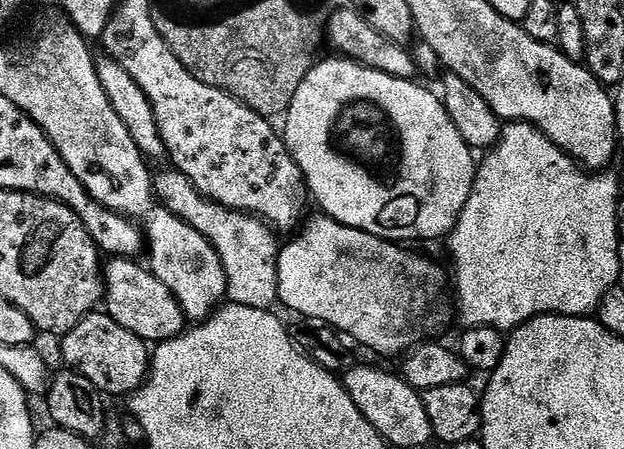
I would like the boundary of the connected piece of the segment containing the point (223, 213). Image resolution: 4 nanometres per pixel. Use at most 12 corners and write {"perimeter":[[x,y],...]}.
{"perimeter":[[174,168],[158,201],[221,256],[230,303],[278,303],[281,246],[262,219],[209,201]]}

